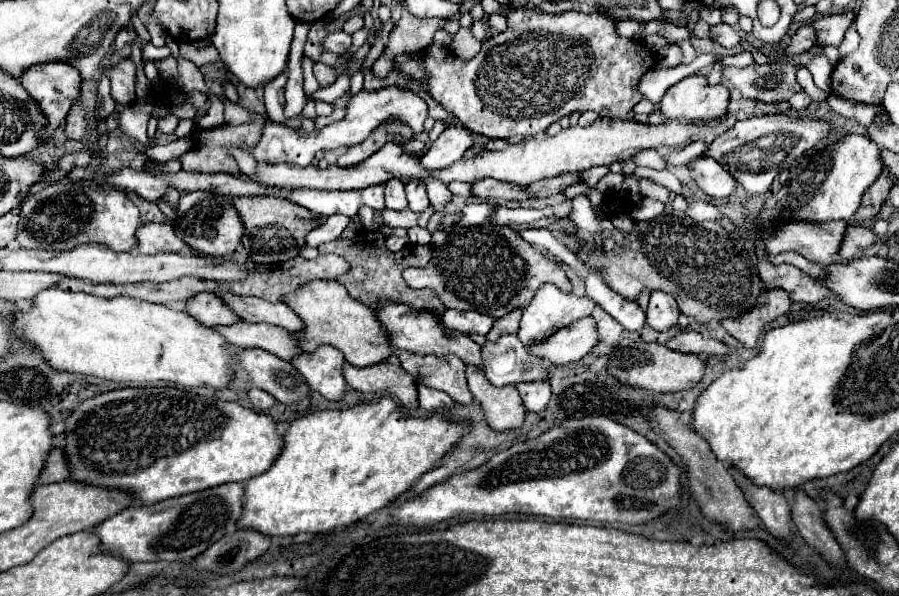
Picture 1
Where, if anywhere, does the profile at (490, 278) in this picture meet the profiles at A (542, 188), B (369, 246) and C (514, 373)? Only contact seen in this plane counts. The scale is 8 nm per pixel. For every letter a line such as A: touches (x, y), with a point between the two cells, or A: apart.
A: apart
B: touches (423, 288)
C: apart

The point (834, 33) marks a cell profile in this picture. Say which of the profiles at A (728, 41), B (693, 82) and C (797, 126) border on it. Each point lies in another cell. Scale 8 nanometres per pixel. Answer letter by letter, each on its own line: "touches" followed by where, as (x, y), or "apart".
A: apart
B: apart
C: apart

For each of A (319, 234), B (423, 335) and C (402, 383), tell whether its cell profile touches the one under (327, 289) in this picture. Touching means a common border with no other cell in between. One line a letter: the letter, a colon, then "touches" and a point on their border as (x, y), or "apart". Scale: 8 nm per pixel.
A: apart
B: touches (384, 329)
C: touches (368, 365)

